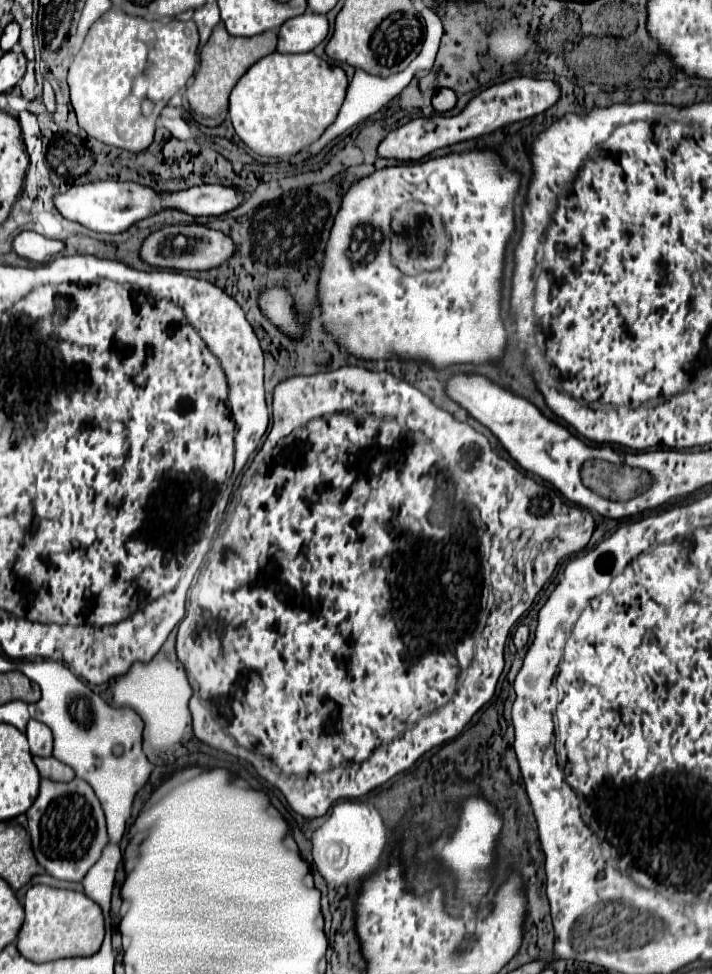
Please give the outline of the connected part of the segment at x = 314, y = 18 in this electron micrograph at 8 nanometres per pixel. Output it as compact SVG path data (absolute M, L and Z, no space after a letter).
M305 12L301 16L295 16L279 28L277 52L285 52L285 54L311 52L317 44L325 40L327 32L329 32L329 24L323 14Z

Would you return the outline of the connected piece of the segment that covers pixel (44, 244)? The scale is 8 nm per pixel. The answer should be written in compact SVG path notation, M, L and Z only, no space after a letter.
M21 232L15 240L13 240L13 250L33 262L45 264L51 256L59 254L65 248L65 242L61 240L49 240L37 232Z

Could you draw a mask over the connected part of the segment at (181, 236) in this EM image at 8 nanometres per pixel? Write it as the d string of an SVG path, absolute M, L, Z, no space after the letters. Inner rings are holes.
M177 224L177 226L163 226L161 230L153 232L141 248L141 258L151 266L159 268L173 268L173 270L211 270L227 262L231 256L237 254L237 244L231 236L207 228L203 224Z

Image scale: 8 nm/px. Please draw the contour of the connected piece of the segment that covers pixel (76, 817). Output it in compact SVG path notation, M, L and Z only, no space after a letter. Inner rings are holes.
M79 778L71 782L49 782L41 780L39 796L27 810L29 834L37 862L47 870L47 874L79 882L87 870L99 860L103 846L107 844L105 816L93 788Z

